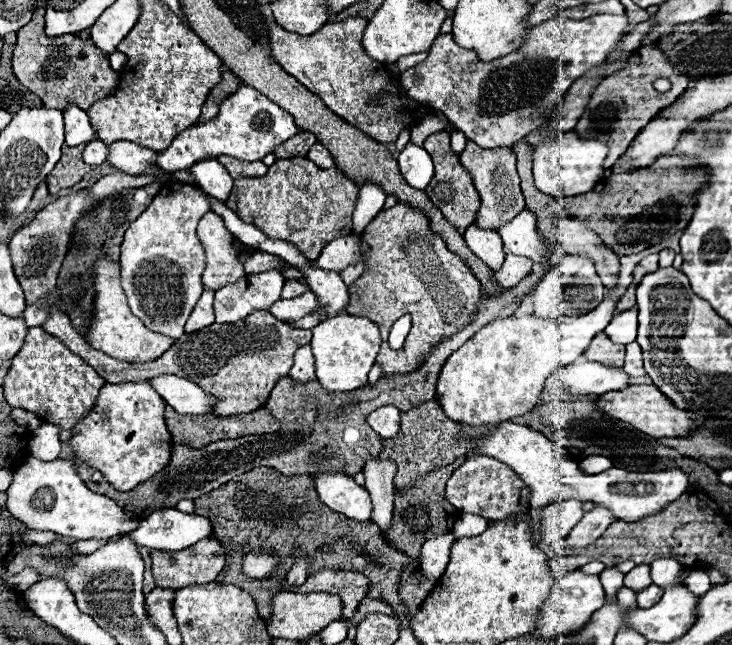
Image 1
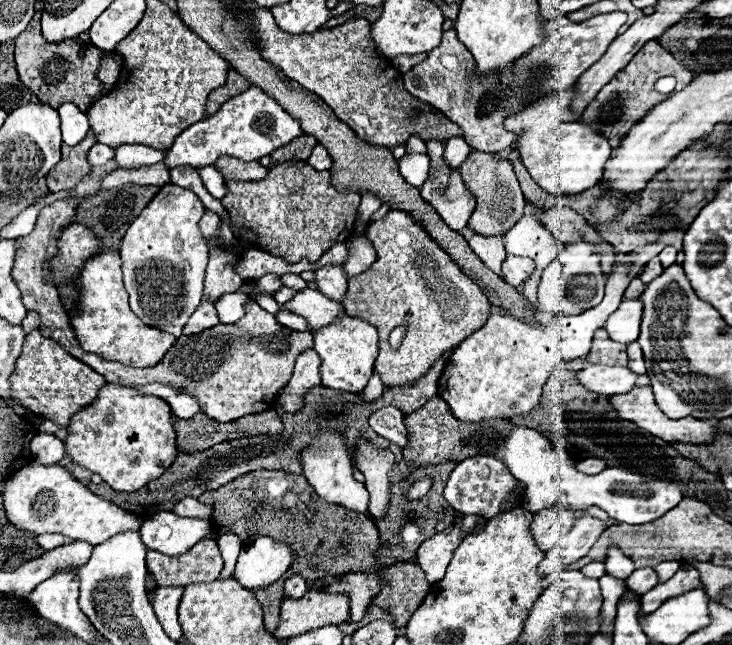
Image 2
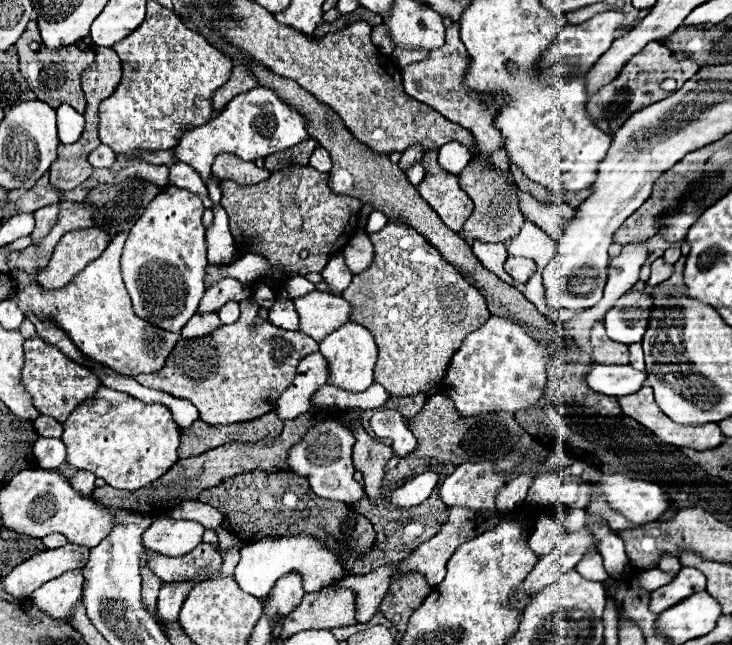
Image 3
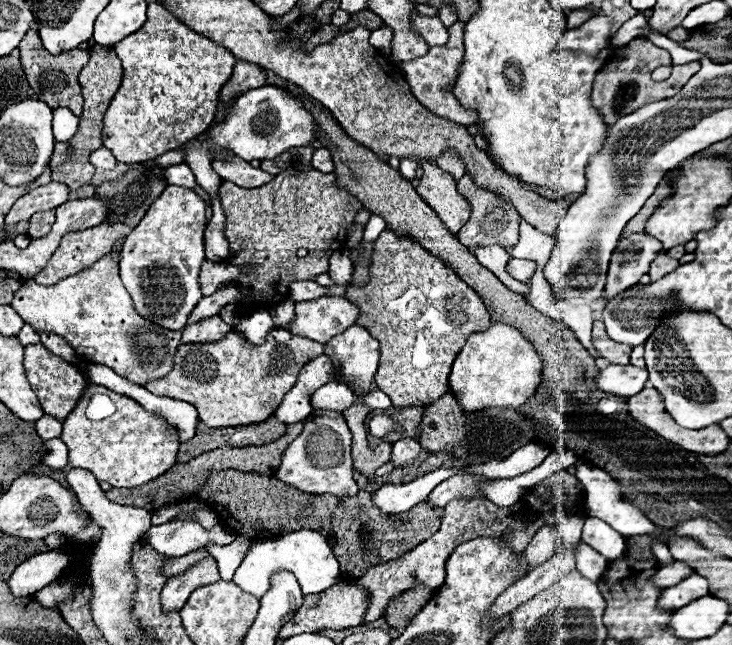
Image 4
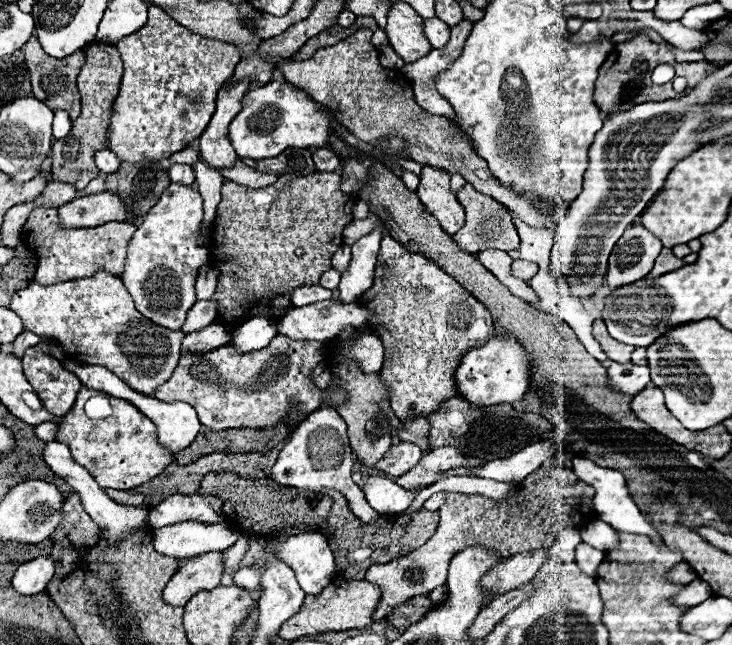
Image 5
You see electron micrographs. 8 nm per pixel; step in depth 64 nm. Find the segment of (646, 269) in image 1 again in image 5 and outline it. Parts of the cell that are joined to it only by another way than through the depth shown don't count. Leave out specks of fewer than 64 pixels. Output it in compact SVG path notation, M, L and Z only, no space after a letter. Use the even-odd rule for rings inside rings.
M664 248L662 254L658 256L658 260L656 260L656 264L654 264L650 276L656 278L656 276L660 276L660 274L666 274L666 272L678 270L678 268L682 268L682 266L686 266L686 262L684 262L682 258L676 258L674 252L672 252L670 248Z

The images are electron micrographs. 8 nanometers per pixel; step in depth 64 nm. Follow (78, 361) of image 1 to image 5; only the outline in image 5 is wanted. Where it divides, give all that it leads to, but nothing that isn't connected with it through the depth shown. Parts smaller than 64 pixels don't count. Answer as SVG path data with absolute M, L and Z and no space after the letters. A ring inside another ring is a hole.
M36 348L26 350L22 364L28 382L44 402L46 410L54 416L64 416L74 406L76 394L82 388L80 380L64 370L56 358L40 354Z

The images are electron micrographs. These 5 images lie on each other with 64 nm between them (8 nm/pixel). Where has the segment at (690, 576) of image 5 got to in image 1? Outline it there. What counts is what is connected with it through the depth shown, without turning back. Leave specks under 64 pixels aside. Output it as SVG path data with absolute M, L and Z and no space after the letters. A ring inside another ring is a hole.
M639 565L624 577L624 586L632 590L642 590L652 584L649 565Z

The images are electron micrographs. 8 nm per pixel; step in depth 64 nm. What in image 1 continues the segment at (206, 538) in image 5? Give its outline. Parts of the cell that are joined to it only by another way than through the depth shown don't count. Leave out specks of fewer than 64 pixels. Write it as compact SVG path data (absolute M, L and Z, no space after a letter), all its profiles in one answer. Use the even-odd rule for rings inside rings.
M164 508L150 514L140 526L128 536L140 546L160 550L160 552L178 552L186 550L192 544L208 538L212 534L210 520L196 514L184 514L176 508Z

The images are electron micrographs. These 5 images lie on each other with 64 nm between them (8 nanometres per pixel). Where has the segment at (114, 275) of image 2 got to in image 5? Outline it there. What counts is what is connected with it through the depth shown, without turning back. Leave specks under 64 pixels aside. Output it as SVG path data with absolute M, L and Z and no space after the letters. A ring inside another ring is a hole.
M102 272L64 284L32 284L14 294L10 308L22 318L26 330L52 338L64 348L68 358L106 366L140 394L154 396L156 388L168 382L178 366L184 334L166 330L144 318L134 308L134 300L118 276Z

